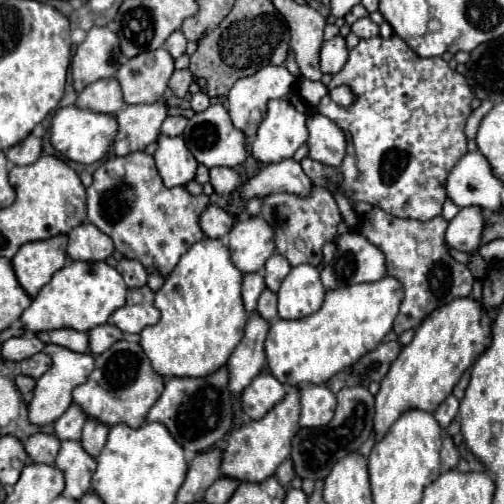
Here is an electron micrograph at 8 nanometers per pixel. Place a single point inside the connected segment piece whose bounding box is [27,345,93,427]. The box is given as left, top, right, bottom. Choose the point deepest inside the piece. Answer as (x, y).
(52, 395)

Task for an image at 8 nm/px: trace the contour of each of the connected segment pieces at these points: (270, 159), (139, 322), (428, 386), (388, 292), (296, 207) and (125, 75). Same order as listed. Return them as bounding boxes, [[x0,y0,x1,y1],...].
[[251,93,309,163],[111,285,159,333],[375,297,493,441],[265,277,401,385],[261,185,341,267],[115,49,173,105]]

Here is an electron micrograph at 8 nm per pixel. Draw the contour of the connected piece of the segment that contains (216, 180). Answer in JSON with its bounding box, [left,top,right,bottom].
[211,167,241,195]

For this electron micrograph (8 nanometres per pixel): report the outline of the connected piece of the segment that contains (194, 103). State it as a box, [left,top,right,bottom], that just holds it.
[191,91,209,113]

